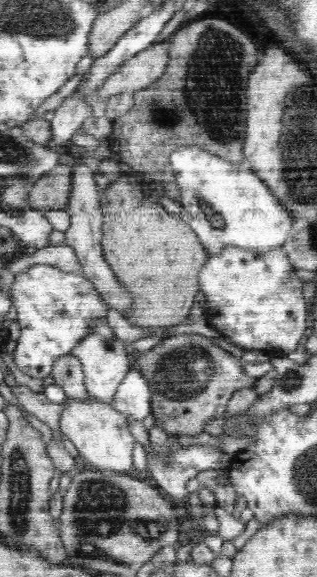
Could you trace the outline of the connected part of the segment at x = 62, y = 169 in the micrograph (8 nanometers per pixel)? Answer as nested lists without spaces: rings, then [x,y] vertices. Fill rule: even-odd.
[[[60,164],[55,166],[29,187],[28,208],[39,212],[49,209],[66,211],[72,178],[72,166]]]

